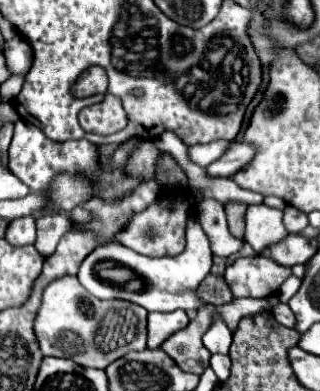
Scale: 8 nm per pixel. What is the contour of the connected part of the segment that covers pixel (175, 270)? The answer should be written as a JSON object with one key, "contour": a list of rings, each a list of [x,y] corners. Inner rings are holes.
{"contour":[[[191,217],[187,221],[186,227],[186,246],[185,250],[177,256],[169,256],[169,258],[149,258],[143,256],[131,248],[125,248],[121,244],[105,244],[95,248],[83,262],[81,268],[77,272],[77,278],[81,282],[81,286],[91,292],[93,296],[97,296],[99,300],[113,300],[113,298],[121,298],[121,300],[129,300],[133,304],[143,306],[149,312],[173,312],[173,310],[197,310],[201,306],[199,298],[195,296],[195,290],[199,286],[199,282],[209,274],[211,270],[211,252],[209,252],[209,240],[204,233],[199,221],[196,217]],[[105,260],[119,264],[119,266],[127,266],[135,272],[135,278],[139,278],[143,282],[143,288],[137,292],[129,292],[125,288],[119,288],[107,280],[99,278],[99,262],[105,264]]]}

